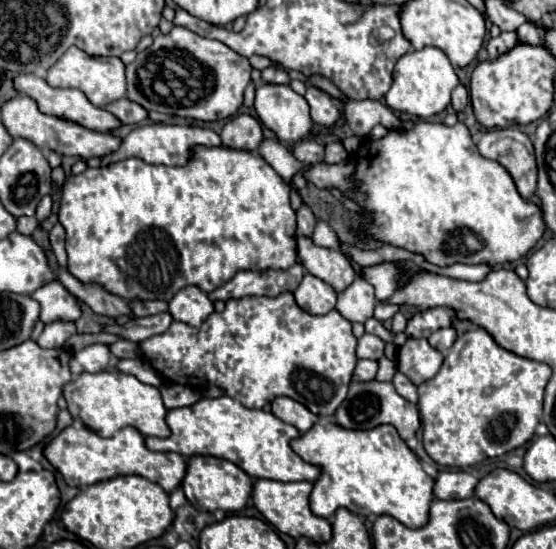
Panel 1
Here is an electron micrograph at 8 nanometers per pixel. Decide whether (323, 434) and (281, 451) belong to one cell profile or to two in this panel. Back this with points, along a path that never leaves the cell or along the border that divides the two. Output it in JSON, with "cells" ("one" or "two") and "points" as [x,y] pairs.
{"cells":"two","points":[[302,434],[298,439],[291,441],[291,447],[301,459],[321,467],[321,476],[314,482]]}

